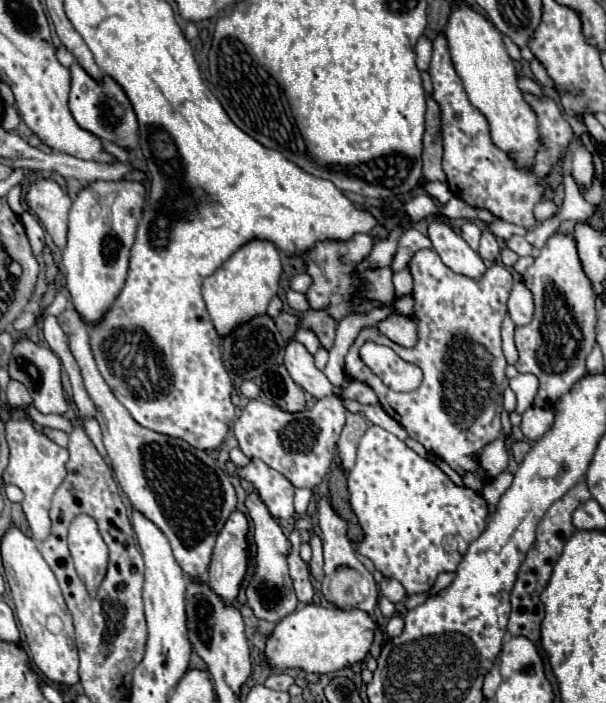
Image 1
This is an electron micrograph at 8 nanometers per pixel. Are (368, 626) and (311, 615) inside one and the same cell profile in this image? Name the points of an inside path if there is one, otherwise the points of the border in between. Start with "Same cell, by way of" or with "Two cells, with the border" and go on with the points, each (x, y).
Same cell, by way of (353, 618)

